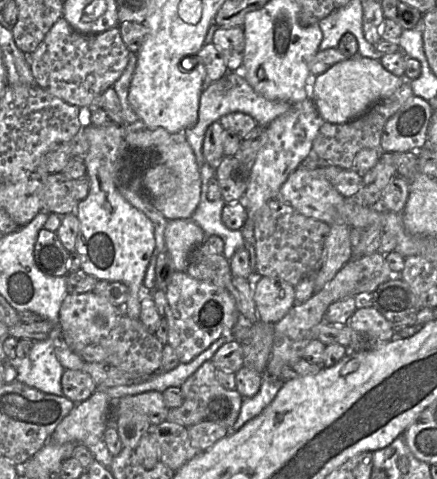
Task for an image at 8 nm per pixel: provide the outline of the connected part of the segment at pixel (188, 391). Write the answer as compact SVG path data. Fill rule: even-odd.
M212 360L204 362L181 386L184 399L198 401L206 410L206 420L215 422L230 430L236 422L243 397L237 390L225 389L216 379L216 367Z

